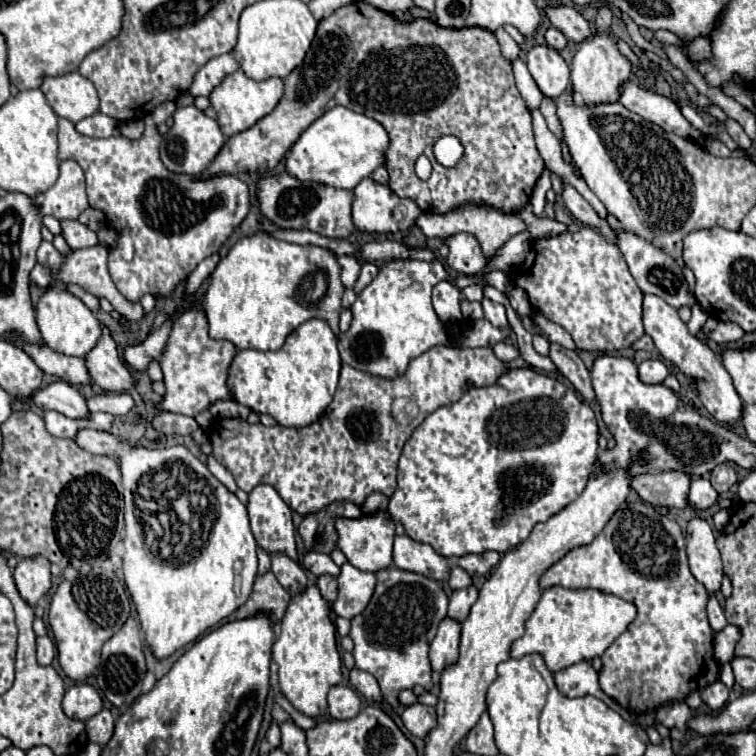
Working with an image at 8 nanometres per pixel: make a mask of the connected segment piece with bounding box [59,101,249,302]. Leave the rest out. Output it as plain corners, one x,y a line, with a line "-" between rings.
167,101
144,116
145,130
139,140
129,140
121,134
111,138
87,138
75,132
75,126
69,120
59,118
59,158
71,158
83,168
91,208
101,210
107,216
107,224
117,232
115,248
109,250
107,264
117,290
129,302
139,302
143,294
167,298
179,284
187,280
201,260
219,252
219,248
249,212
249,188
237,176
219,174
211,178
199,178
169,172
163,166
159,158
159,142
163,136
159,134
157,124
165,122
175,109
175,102

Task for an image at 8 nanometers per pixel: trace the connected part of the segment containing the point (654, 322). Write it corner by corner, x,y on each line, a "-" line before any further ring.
643,294
642,308
645,334
649,334
653,338
653,342
655,342
655,346
661,352
663,358
671,360
685,376
699,380
697,382
697,392
699,392
699,400
703,402
707,412
719,424
733,426
735,422
739,422
741,414
743,414
743,402
733,388
729,372
723,368
723,364
717,360
717,356
709,350
709,346
703,344
699,338
689,334
685,322
677,314
677,310
671,308
663,298
659,298
655,294

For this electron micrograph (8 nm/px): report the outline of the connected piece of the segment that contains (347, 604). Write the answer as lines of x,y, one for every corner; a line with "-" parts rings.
347,562
341,566
337,584
339,584
339,596
333,604
333,610
337,616
351,620
359,612
363,612
363,608
371,600
375,590
375,574
357,570

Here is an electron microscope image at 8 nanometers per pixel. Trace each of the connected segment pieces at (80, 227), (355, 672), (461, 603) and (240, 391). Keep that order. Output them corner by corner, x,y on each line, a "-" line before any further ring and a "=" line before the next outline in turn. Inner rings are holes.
63,220
61,222
61,234
73,250
91,248
91,246
99,244
97,234
93,230
89,230
85,224
77,222
77,220
=
353,668
351,674
349,674
349,680
351,680
351,686
353,686
365,700
381,702
379,684
377,684
377,680
375,680
373,674
363,672
363,670
359,670
359,668
=
475,586
455,590
451,600
449,600
449,618
463,622
469,616
469,610
475,604
475,600
477,600
477,588
=
307,320
289,334
277,352
259,354
259,350
241,350
229,372
231,394
239,404
269,414
281,426
305,428
313,424
333,400
339,380
341,360
333,330
325,320

